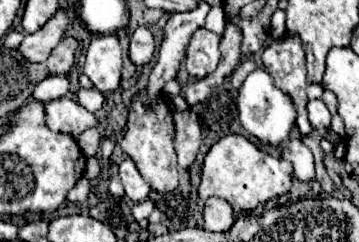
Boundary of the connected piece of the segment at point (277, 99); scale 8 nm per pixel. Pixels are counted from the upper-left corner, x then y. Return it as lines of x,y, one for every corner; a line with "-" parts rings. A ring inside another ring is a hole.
256,69
246,77
244,85
238,91
238,117
250,135
258,137
262,143
278,145
294,127
296,107
292,107
292,99
288,99
288,95
274,87
272,77
264,69

